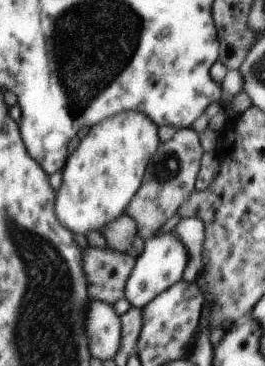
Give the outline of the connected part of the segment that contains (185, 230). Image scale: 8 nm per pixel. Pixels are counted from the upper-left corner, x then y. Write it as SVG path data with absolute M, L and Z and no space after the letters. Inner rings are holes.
M198 217L180 218L170 232L181 243L187 253L187 265L184 271L184 281L193 283L200 269L200 251L203 246L203 223Z

